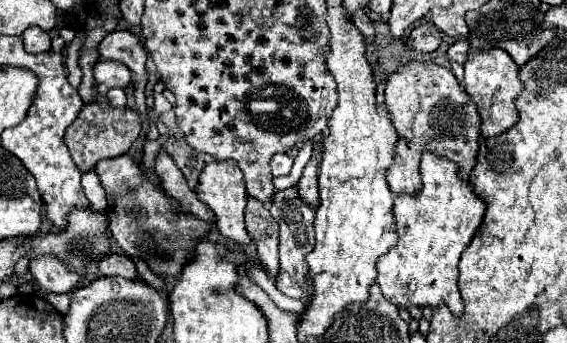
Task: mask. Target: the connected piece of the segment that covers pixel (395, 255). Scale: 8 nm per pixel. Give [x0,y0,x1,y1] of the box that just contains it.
[378,152,484,316]

